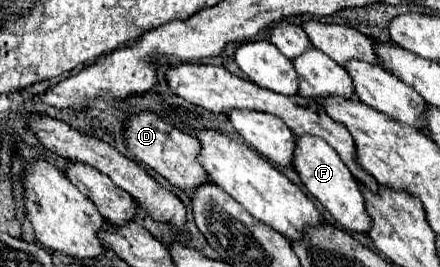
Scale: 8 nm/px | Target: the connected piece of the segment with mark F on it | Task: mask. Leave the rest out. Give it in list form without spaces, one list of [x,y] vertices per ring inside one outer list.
[[[318,136],[296,138],[292,164],[306,190],[332,214],[336,222],[340,222],[350,232],[366,232],[370,228],[370,216],[364,208],[364,198],[358,188],[358,180],[350,174],[340,156],[332,152],[330,144],[324,144],[324,140],[320,140]]]

